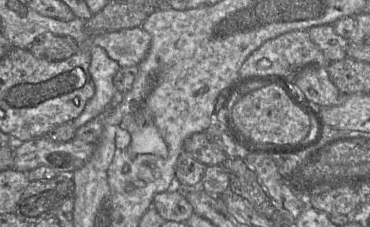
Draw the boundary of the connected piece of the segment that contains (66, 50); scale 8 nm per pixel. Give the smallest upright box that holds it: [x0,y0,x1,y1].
[28,32,80,61]

